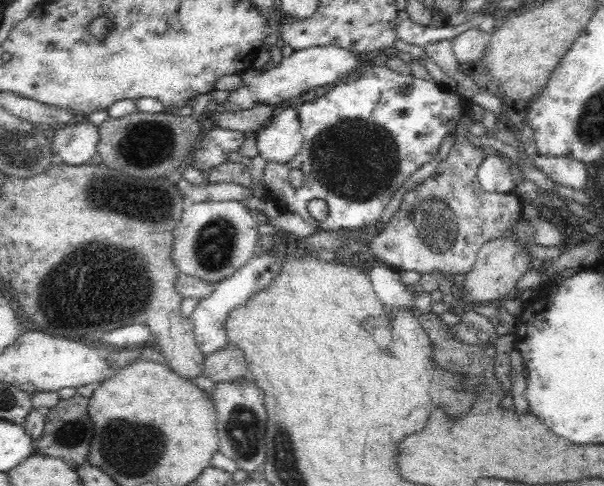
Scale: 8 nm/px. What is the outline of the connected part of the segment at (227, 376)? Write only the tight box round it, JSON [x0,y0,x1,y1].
[203,344,250,383]

